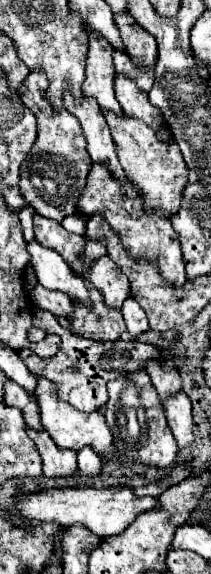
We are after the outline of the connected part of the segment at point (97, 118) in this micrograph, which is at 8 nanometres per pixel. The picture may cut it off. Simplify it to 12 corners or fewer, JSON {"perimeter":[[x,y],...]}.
{"perimeter":[[64,99],[78,117],[88,153],[118,181],[126,175],[110,129],[94,99]]}

